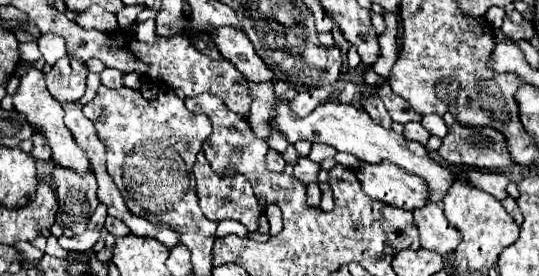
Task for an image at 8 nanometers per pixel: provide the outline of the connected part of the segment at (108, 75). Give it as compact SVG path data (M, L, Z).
M104 69L102 71L102 83L106 87L112 87L112 89L122 87L124 85L124 73L118 69Z

